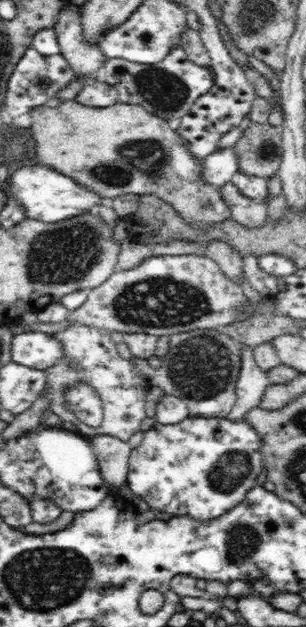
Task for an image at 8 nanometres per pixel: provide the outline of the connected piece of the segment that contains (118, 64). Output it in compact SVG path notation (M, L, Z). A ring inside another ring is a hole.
M176 44L174 50L167 53L166 58L156 64L138 64L123 59L107 59L104 66L100 68L98 81L111 85L119 93L118 101L122 104L138 105L164 121L175 123L189 112L198 98L203 97L214 88L215 74L208 67L192 63L182 44Z

